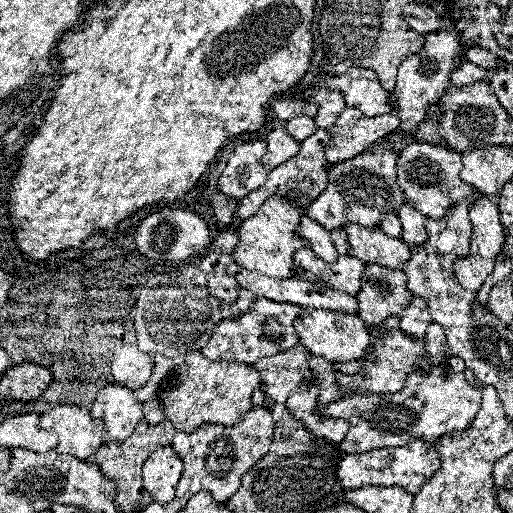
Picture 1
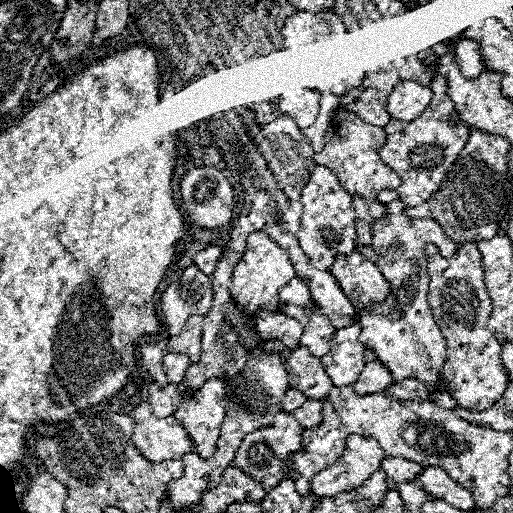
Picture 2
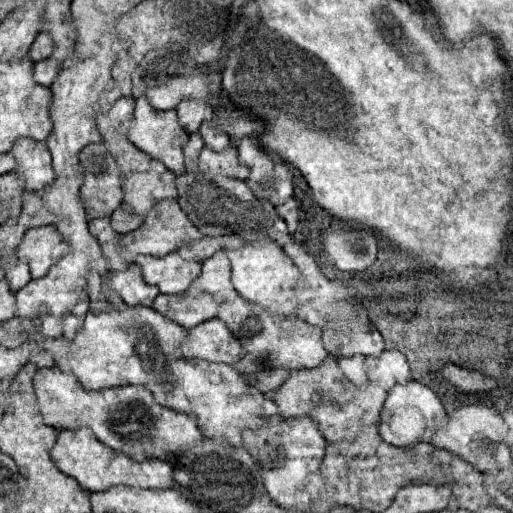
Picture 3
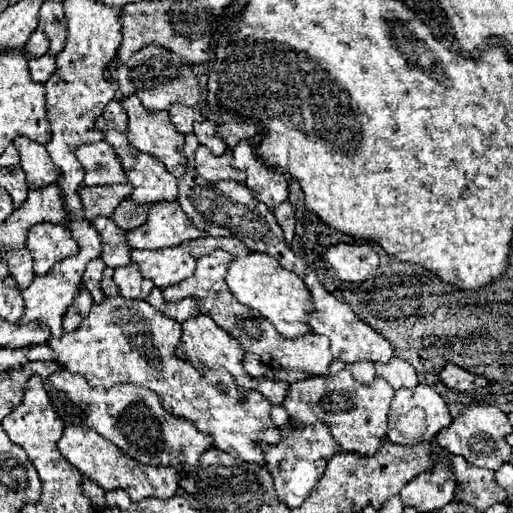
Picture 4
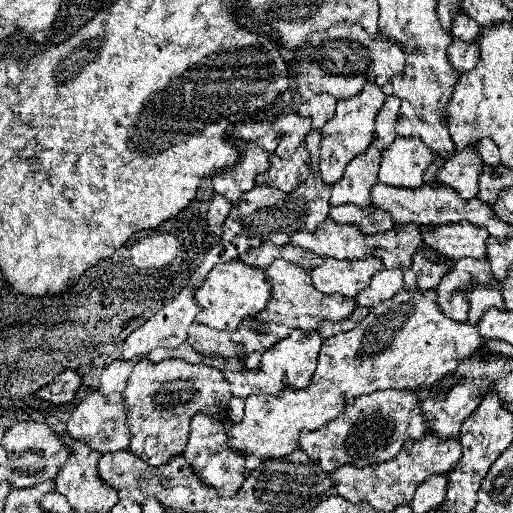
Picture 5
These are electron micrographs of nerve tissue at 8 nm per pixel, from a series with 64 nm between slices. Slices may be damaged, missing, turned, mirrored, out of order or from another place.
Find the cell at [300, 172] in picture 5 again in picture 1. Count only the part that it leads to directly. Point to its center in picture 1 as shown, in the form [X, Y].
[281, 147]

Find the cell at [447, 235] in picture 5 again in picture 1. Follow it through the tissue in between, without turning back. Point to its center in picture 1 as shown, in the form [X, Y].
[489, 231]

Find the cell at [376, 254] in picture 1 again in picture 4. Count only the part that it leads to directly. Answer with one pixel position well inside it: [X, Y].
[167, 226]

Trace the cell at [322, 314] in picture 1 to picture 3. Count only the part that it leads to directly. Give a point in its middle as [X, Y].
[211, 341]

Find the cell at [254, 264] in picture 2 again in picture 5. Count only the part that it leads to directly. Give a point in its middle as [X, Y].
[237, 290]

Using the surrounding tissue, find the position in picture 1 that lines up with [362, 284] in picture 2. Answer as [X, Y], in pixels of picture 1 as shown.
[332, 337]

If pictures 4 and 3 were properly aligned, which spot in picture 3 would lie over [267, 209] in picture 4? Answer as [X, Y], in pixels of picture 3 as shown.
[271, 204]

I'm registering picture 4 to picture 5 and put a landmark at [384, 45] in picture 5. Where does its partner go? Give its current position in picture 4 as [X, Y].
[120, 60]

